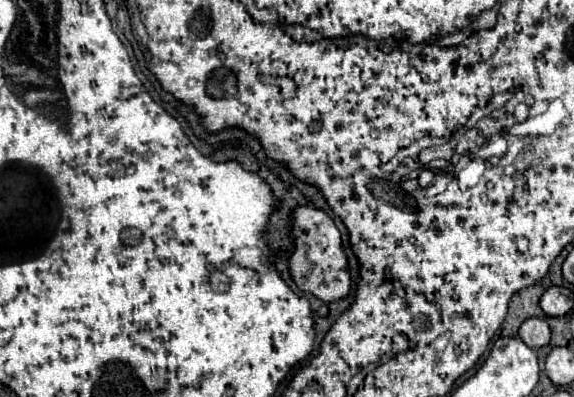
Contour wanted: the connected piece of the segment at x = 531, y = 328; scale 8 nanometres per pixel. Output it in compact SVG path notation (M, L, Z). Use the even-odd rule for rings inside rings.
M527 319L527 321L523 321L523 325L519 329L519 337L521 337L521 341L525 341L525 345L535 349L535 347L543 347L549 343L551 331L549 331L549 325L545 319Z

